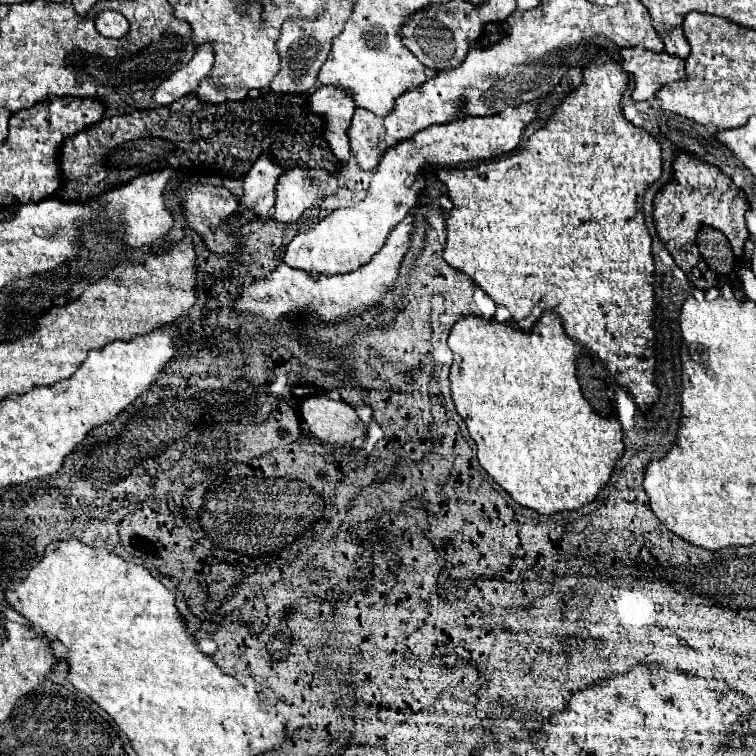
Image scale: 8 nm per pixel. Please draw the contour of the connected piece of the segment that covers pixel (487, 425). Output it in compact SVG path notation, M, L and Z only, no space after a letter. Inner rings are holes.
M544 311L530 331L478 315L460 317L448 335L454 353L450 393L458 415L478 445L478 461L512 499L550 515L590 503L610 479L614 461L622 455L622 425L614 409L616 383L604 363L582 343L570 339L556 311Z

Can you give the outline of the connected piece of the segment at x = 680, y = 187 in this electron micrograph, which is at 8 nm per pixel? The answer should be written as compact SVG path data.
M676 151L672 167L672 179L658 191L658 195L654 195L654 225L662 243L674 257L676 265L686 273L690 283L700 291L706 291L710 287L716 287L722 279L718 279L718 273L714 273L702 259L696 247L696 235L700 227L710 225L728 237L736 259L742 257L744 241L748 239L748 229L744 223L748 199L744 191L736 187L726 173L688 151Z

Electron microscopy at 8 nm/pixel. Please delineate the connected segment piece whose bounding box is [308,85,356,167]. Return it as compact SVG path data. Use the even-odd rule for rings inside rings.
M322 85L308 97L308 107L312 113L324 119L324 139L328 141L334 157L342 167L348 165L350 159L350 145L346 129L350 127L350 119L354 115L354 101L344 89Z

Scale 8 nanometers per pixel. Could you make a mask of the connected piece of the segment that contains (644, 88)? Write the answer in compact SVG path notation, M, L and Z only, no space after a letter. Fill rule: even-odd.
M642 47L620 49L624 69L634 75L634 101L654 99L666 81L686 81L686 61L668 53L652 53Z

